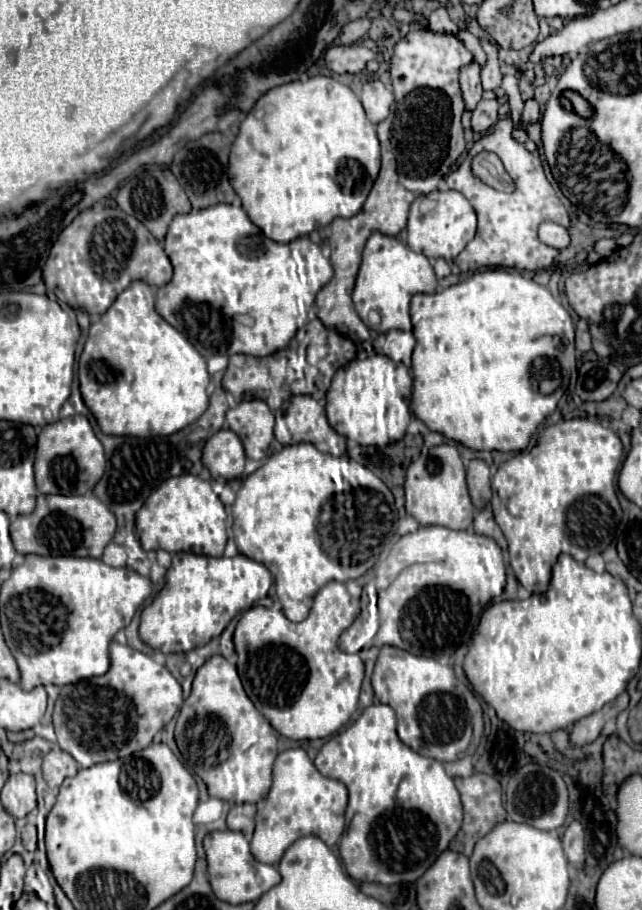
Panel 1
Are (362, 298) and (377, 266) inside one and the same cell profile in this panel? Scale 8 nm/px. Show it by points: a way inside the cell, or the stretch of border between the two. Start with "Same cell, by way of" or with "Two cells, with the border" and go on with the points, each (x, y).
Same cell, by way of (369, 281)

